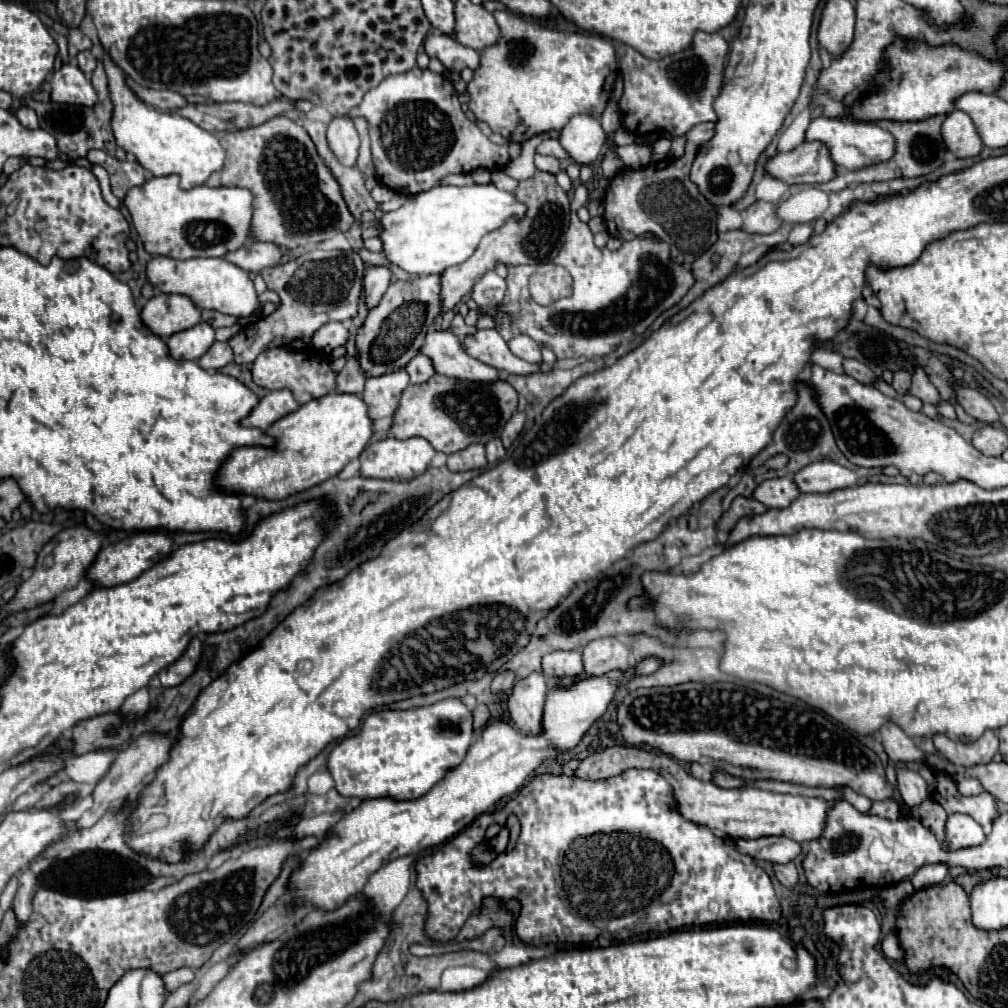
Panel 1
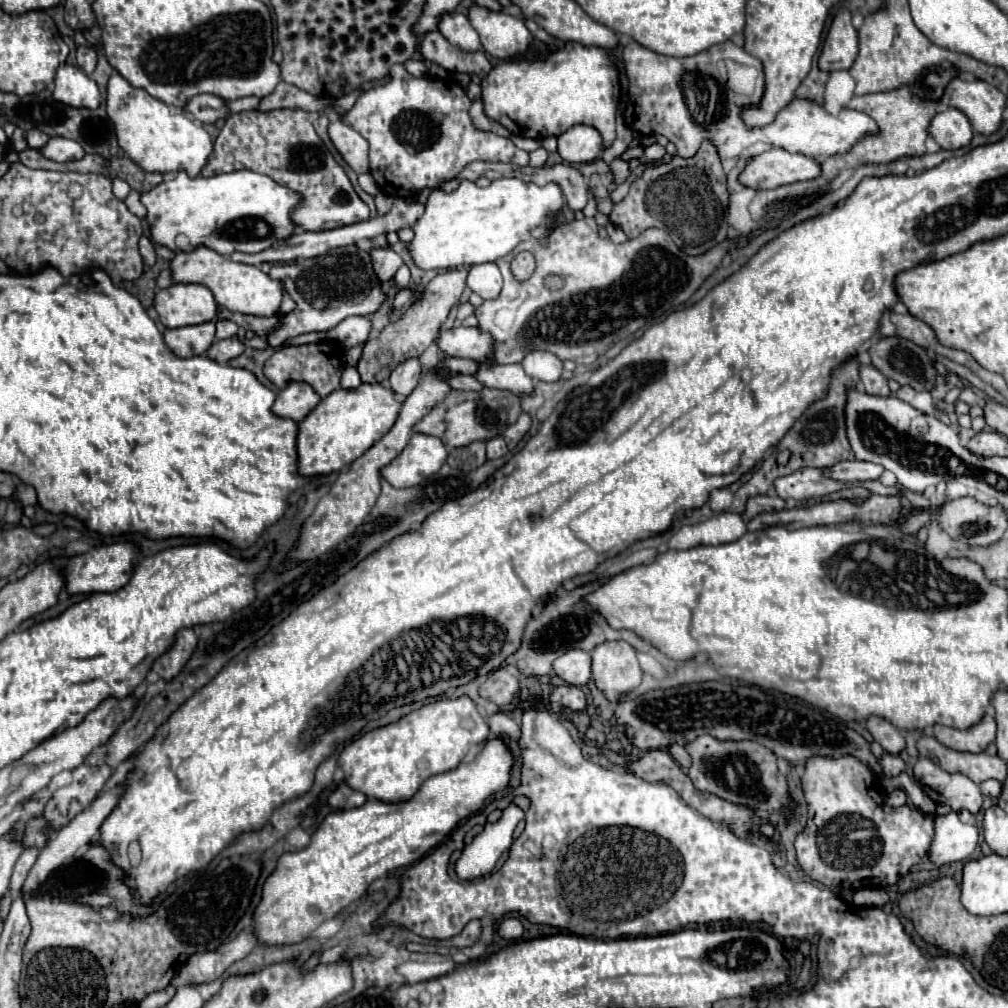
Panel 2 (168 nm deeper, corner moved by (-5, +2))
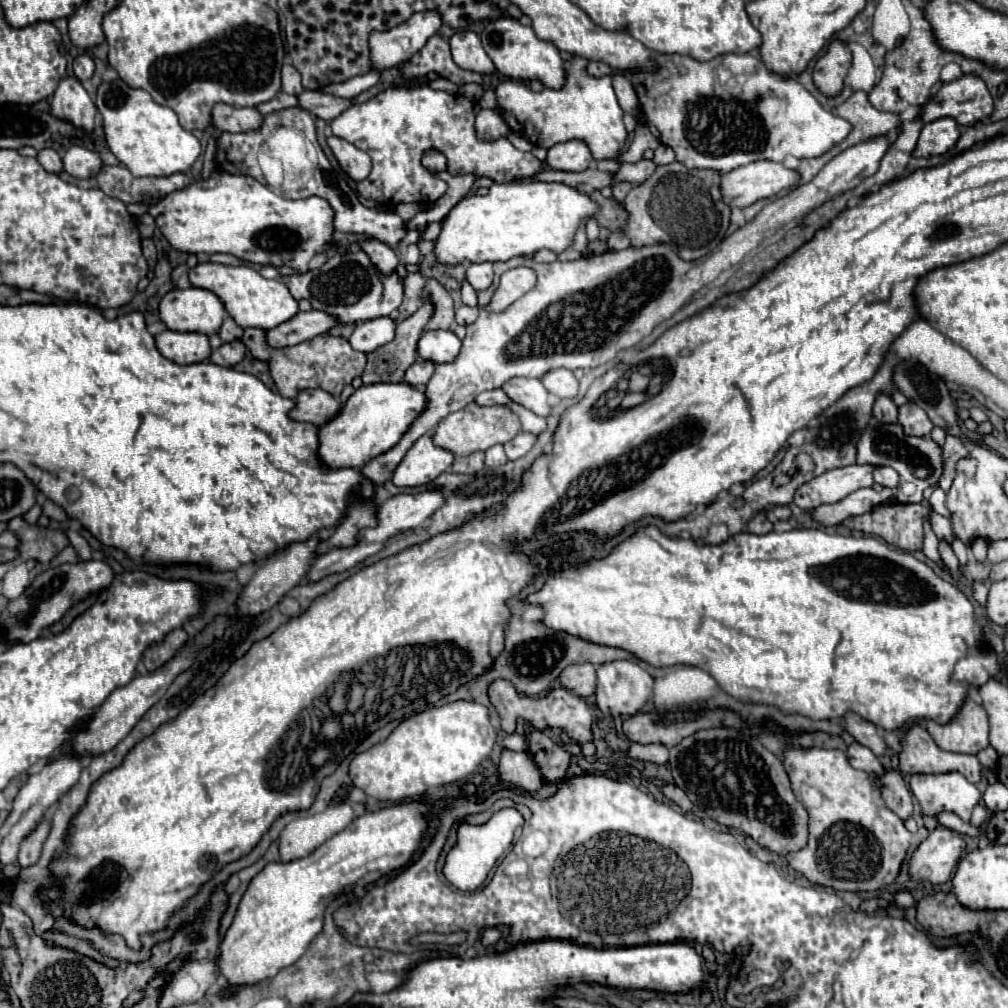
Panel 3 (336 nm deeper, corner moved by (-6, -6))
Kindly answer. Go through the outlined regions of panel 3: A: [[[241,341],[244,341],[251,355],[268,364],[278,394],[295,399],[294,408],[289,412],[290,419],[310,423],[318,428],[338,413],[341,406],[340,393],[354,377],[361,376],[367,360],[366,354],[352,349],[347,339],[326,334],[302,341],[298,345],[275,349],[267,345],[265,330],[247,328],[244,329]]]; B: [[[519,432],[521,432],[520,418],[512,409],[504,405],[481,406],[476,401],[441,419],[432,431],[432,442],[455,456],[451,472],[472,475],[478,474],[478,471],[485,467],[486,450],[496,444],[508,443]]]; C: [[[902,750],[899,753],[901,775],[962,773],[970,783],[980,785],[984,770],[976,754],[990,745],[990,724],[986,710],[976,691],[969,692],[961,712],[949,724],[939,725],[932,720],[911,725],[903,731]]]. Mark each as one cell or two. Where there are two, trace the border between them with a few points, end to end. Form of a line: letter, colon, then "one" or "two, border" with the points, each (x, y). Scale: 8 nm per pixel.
A: two, border (295, 398), (305, 388), (321, 388), (338, 398)
B: two, border (484, 452), (482, 450), (475, 450), (468, 454), (455, 456)
C: two, border (925, 724), (927, 732), (941, 748), (975, 755)

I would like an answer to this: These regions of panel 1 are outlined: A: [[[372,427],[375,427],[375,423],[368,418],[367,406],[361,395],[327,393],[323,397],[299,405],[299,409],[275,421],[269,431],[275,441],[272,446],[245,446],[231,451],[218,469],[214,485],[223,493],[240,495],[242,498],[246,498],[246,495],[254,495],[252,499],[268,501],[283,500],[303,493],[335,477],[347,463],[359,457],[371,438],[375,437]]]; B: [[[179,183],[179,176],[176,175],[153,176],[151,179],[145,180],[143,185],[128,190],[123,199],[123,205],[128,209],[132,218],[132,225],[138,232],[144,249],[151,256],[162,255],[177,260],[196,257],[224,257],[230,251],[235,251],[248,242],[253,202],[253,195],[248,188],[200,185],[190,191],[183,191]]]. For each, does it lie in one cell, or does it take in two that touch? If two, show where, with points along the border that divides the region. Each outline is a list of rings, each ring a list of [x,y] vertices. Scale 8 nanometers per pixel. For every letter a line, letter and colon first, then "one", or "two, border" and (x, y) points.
A: one
B: one

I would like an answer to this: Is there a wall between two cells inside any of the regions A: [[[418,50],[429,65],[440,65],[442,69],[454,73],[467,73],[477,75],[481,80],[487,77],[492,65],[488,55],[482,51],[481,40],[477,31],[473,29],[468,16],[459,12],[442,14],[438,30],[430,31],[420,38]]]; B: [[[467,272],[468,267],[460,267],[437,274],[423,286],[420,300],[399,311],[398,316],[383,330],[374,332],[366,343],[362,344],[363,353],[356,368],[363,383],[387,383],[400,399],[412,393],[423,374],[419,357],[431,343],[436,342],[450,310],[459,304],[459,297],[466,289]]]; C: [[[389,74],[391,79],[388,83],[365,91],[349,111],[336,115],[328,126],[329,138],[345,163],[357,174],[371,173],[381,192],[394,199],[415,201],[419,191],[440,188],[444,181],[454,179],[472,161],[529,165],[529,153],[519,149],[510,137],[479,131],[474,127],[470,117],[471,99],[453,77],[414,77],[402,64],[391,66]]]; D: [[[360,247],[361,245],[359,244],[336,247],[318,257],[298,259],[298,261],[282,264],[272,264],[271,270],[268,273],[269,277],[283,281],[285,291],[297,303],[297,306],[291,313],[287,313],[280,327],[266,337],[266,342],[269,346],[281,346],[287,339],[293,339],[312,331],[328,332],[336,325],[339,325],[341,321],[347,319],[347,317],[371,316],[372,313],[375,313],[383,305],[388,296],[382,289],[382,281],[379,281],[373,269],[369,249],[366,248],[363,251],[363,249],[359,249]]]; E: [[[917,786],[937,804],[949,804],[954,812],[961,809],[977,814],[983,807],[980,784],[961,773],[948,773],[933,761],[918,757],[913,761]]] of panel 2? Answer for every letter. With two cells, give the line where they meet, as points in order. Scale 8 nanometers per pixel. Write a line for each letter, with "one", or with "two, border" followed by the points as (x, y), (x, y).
A: two, border (437, 30), (461, 49), (467, 49), (471, 52), (475, 49), (481, 50)
B: two, border (418, 358), (415, 356), (401, 362), (389, 374), (387, 382)
C: two, border (335, 118), (342, 120), (356, 130), (368, 143), (368, 172)
D: one
E: one

